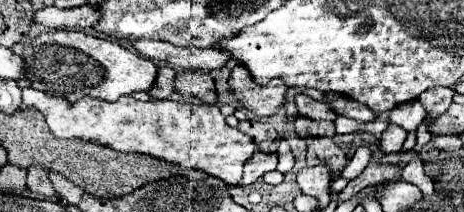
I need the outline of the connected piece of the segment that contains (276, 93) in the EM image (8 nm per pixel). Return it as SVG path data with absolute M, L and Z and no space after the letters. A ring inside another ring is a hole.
M235 65L229 77L231 89L235 89L235 97L243 103L243 107L251 109L259 117L269 117L277 113L277 107L283 105L287 85L283 81L271 81L267 85L257 85L249 75L245 65Z

